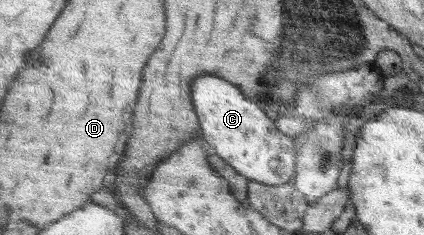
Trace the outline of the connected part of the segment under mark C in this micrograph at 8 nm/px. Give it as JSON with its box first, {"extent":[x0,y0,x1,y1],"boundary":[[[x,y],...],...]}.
{"extent":[193,76,295,186],"boundary":[[[203,76],[195,82],[193,88],[197,112],[207,134],[205,139],[214,146],[217,155],[228,160],[229,164],[250,182],[279,186],[295,180],[294,137],[279,132],[272,117],[267,118],[256,101],[247,100],[233,84],[219,76]]]}

